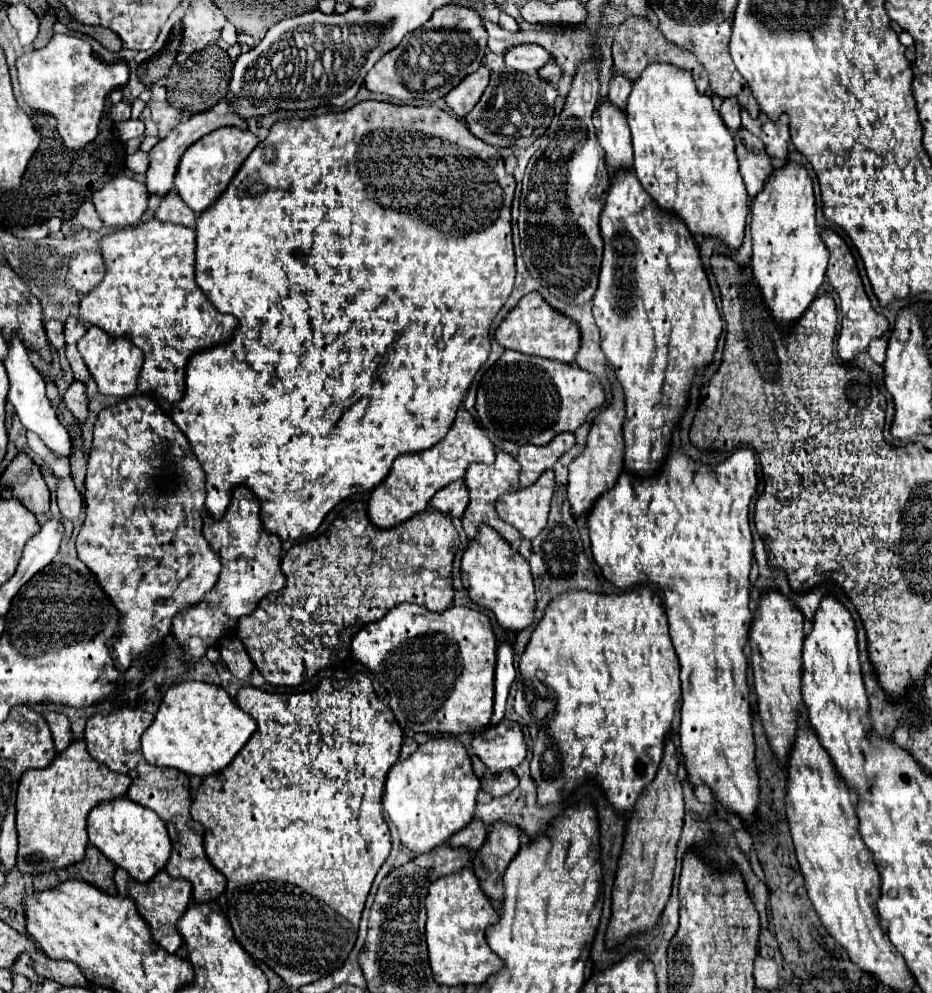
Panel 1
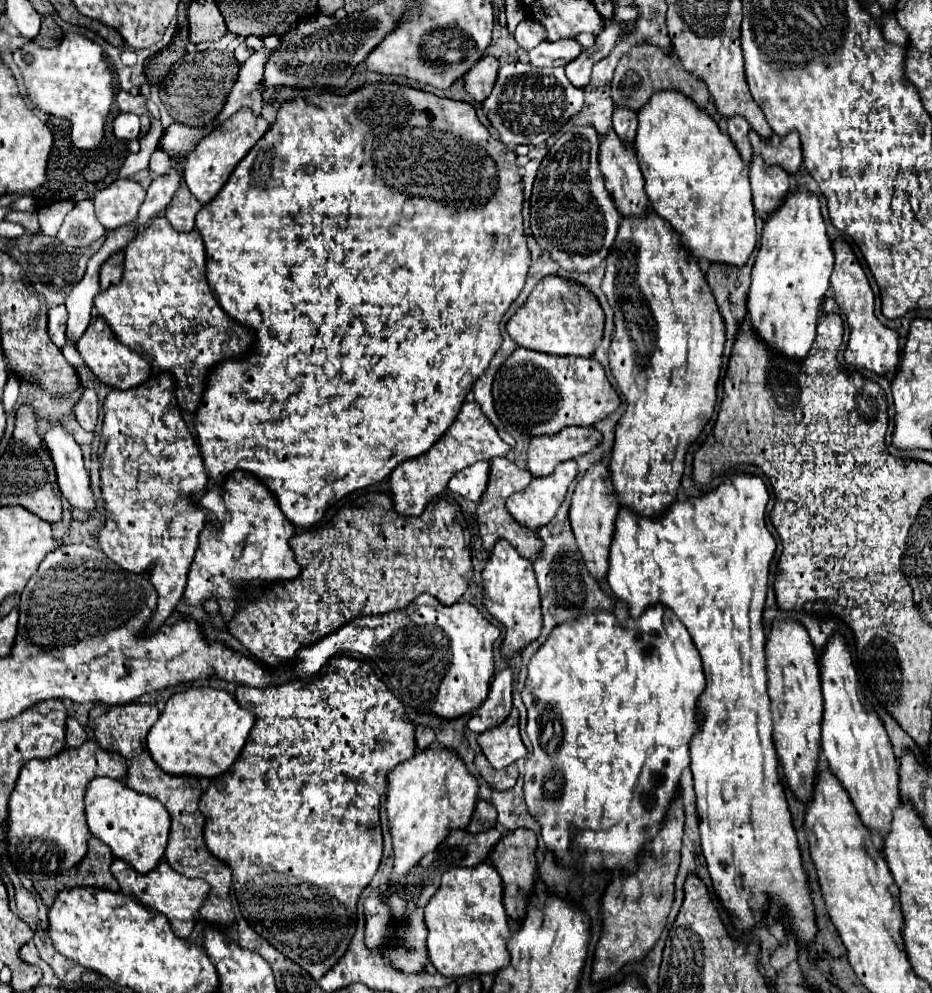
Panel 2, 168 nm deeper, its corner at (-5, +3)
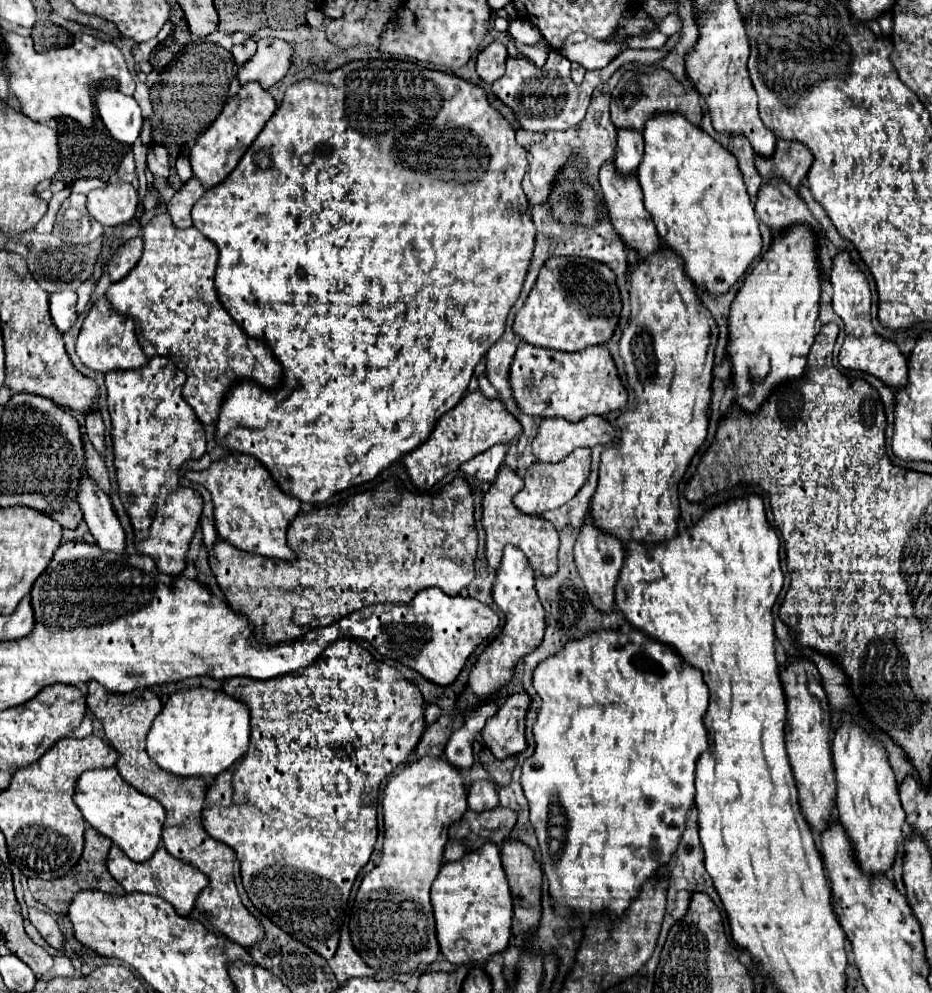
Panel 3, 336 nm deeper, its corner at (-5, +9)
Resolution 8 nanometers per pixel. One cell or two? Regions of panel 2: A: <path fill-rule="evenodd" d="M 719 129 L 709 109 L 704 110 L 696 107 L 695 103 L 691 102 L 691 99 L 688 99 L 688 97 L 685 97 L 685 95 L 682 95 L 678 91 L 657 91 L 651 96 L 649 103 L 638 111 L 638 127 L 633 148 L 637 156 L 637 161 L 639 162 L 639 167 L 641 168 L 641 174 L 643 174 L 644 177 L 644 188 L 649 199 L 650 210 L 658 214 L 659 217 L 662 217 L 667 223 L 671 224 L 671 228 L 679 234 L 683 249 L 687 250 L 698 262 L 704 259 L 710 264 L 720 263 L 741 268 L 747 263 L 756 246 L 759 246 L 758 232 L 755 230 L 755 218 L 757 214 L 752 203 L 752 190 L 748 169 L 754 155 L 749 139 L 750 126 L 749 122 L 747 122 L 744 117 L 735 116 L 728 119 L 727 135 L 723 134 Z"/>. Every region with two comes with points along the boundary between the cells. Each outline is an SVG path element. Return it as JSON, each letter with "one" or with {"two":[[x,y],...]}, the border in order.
{"A":{"two":[[728,134],[740,155],[740,159],[747,166]]}}

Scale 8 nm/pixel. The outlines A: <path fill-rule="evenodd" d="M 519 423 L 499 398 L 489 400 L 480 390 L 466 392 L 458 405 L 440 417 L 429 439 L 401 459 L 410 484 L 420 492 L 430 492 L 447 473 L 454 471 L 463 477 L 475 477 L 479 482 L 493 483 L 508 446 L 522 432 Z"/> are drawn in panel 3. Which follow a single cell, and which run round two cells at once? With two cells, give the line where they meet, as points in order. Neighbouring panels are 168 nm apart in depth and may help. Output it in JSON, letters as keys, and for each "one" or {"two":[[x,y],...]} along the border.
{"A":{"two":[[507,446],[505,444],[495,444],[465,460],[458,467],[458,471]]}}

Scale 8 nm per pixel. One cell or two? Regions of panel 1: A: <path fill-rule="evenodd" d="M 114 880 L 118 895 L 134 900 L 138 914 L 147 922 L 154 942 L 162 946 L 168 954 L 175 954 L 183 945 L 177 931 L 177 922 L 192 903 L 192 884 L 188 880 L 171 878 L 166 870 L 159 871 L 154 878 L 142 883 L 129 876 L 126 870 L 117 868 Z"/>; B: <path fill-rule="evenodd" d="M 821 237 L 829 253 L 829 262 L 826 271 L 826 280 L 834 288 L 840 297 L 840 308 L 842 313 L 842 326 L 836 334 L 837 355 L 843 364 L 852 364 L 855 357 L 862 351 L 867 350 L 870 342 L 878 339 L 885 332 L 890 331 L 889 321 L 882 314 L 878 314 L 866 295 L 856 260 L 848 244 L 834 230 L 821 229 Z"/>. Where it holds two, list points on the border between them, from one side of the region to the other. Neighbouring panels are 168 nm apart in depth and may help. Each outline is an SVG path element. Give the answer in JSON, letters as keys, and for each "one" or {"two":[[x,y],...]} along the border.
{"A":"one","B":"one"}

